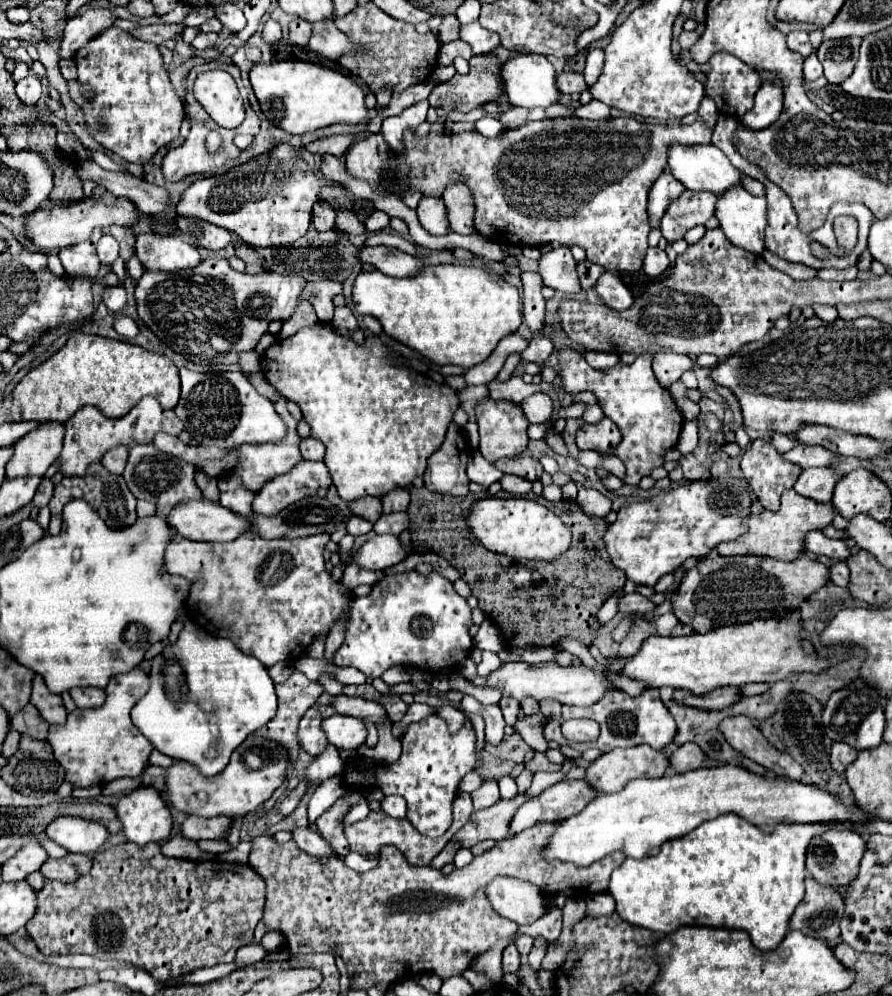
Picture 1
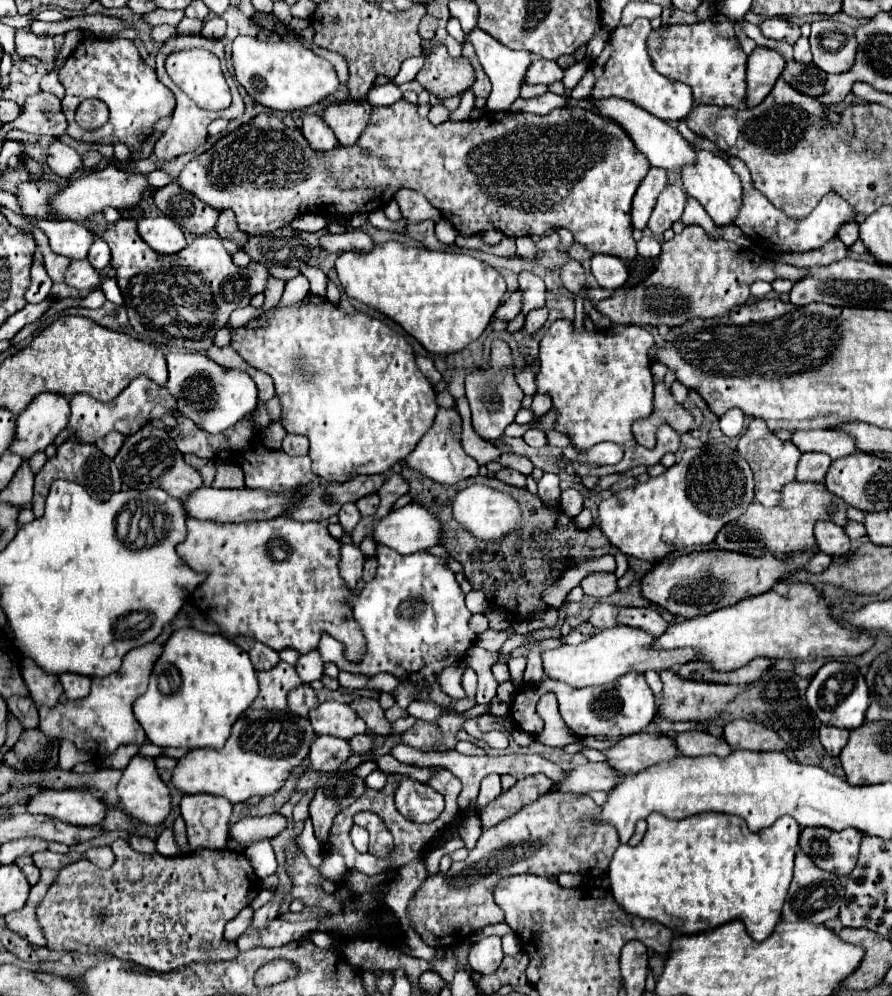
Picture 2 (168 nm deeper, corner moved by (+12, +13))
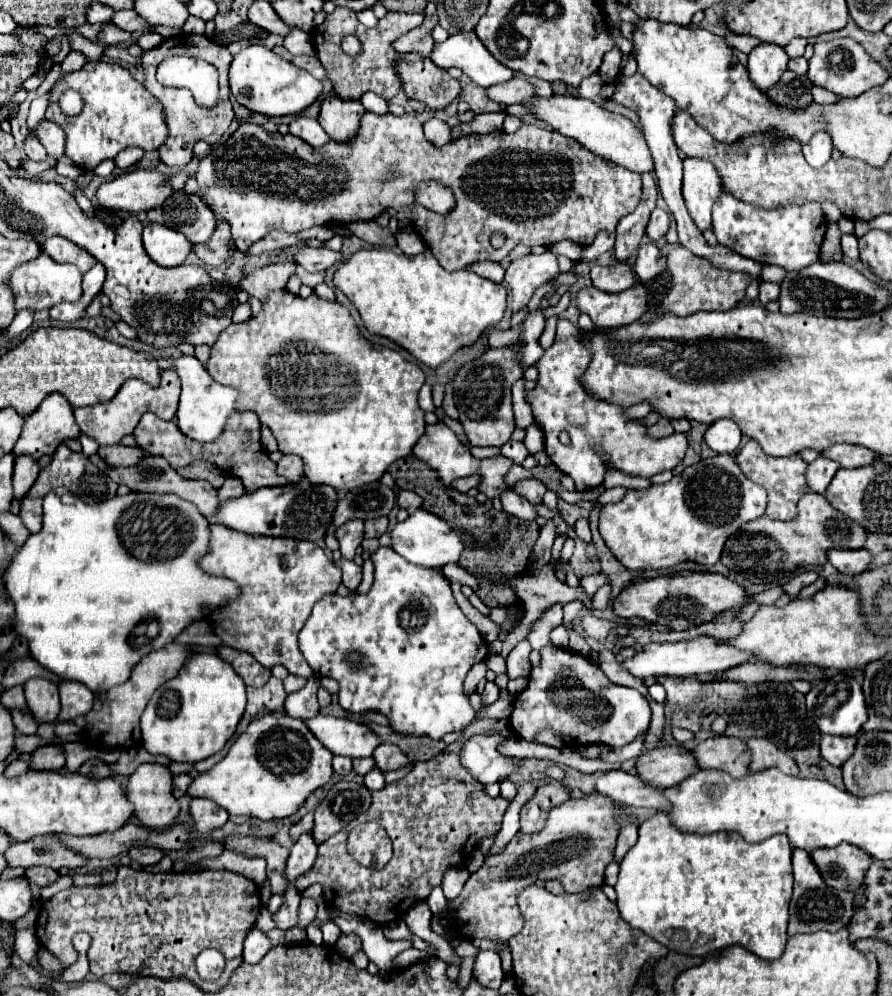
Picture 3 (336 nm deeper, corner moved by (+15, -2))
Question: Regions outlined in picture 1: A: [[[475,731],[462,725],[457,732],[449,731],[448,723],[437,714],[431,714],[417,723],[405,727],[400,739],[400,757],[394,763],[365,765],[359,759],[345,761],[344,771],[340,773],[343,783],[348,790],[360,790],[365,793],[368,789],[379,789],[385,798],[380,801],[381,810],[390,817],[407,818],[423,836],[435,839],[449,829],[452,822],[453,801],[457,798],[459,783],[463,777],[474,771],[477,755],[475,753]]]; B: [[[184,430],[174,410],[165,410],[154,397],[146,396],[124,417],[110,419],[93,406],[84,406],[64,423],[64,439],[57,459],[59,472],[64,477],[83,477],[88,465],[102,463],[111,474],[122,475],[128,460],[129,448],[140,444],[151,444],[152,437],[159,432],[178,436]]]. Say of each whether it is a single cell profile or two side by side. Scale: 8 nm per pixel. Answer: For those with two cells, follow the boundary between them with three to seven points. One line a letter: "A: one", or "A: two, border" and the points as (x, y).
A: two, border (385, 797), (390, 794), (398, 794), (405, 802), (406, 817)
B: two, border (128, 448), (123, 444), (112, 446), (100, 458), (100, 462)

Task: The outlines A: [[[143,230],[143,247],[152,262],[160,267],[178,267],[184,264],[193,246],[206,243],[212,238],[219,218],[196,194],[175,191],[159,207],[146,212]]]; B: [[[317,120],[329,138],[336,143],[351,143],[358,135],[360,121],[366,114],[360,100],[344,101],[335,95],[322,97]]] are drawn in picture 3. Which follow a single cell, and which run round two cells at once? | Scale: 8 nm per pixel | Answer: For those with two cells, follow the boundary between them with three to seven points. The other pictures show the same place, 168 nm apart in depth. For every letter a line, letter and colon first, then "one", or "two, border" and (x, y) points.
A: two, border (146, 223), (149, 221), (157, 222), (178, 230), (193, 245)
B: one

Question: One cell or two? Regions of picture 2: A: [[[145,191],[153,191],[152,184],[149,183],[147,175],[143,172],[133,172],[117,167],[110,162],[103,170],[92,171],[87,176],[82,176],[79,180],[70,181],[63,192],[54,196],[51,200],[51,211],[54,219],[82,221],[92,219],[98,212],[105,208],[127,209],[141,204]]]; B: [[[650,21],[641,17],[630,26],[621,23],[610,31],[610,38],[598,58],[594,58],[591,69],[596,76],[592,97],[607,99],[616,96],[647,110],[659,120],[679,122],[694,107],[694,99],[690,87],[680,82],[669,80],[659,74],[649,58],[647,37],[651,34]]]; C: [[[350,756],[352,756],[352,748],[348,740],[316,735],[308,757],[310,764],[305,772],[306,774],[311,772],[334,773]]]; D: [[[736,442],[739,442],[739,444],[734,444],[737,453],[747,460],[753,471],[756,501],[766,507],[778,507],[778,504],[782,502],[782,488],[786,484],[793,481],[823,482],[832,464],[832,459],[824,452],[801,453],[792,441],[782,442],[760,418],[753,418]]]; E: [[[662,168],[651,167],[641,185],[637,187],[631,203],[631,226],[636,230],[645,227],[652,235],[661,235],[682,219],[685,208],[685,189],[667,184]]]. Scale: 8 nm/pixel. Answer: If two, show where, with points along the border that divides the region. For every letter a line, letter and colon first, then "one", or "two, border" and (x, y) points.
A: one
B: one
C: one
D: two, border (802, 453), (796, 463), (796, 480)
E: two, border (667, 184), (658, 194), (646, 223), (647, 226)

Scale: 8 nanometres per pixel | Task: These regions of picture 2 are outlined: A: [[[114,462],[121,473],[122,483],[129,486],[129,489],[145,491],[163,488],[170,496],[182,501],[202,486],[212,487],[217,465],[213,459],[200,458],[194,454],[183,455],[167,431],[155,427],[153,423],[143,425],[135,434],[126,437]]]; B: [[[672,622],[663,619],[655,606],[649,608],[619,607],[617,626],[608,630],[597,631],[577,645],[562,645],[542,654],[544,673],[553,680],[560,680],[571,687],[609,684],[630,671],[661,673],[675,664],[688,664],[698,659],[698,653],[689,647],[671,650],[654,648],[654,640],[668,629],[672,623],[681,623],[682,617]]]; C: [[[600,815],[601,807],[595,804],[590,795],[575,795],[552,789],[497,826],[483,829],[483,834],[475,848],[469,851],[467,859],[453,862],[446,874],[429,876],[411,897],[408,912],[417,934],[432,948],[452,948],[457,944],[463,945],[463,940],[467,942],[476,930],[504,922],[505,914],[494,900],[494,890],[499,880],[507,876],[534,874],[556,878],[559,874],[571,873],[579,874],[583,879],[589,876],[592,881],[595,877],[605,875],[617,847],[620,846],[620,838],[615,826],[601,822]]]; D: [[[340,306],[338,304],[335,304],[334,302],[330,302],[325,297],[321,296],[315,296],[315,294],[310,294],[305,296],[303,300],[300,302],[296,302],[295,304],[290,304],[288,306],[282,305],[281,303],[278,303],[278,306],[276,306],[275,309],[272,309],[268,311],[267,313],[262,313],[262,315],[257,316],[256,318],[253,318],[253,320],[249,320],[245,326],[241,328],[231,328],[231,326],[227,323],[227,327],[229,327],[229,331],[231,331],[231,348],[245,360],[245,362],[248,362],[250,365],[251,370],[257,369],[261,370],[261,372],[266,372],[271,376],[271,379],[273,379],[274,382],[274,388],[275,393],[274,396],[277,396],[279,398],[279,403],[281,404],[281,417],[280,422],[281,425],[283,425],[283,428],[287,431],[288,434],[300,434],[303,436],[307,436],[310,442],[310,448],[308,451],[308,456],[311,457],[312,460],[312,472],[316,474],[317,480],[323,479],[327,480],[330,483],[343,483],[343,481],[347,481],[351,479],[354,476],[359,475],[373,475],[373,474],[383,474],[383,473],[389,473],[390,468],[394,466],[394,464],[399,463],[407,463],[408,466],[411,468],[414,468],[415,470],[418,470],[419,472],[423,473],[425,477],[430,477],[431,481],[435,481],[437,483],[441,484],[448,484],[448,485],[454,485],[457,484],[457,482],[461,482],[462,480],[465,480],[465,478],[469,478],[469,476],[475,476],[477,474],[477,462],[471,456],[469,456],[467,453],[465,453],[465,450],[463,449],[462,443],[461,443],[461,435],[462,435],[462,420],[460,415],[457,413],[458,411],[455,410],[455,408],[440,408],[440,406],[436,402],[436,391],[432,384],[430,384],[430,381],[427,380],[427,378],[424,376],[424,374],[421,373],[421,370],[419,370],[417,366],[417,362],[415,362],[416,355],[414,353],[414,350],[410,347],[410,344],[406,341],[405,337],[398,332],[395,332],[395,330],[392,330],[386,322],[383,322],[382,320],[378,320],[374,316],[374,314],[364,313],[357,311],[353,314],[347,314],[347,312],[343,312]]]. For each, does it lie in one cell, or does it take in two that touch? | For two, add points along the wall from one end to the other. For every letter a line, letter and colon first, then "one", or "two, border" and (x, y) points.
A: two, border (184, 455), (183, 458), (199, 472), (204, 485)
B: two, border (618, 625), (624, 624), (640, 627), (655, 637)
C: one
D: two, border (439, 407), (434, 420), (403, 461)

